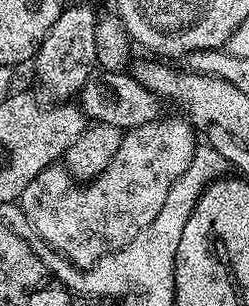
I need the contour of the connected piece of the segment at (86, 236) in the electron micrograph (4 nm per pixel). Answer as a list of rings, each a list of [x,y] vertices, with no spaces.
[[[180,115],[167,117],[127,130],[118,151],[114,151],[114,159],[110,159],[110,167],[106,167],[106,171],[99,175],[100,189],[76,187],[80,189],[70,190],[64,197],[64,213],[52,213],[50,190],[33,187],[22,191],[18,204],[32,224],[32,229],[50,248],[57,249],[71,265],[85,270],[98,263],[98,259],[126,247],[126,243],[130,243],[134,235],[138,235],[138,231],[150,227],[158,211],[162,211],[162,203],[165,202],[166,195],[170,195],[174,179],[178,179],[178,175],[182,175],[182,171],[190,167],[190,159],[194,159],[198,144],[198,133],[191,121]]]

